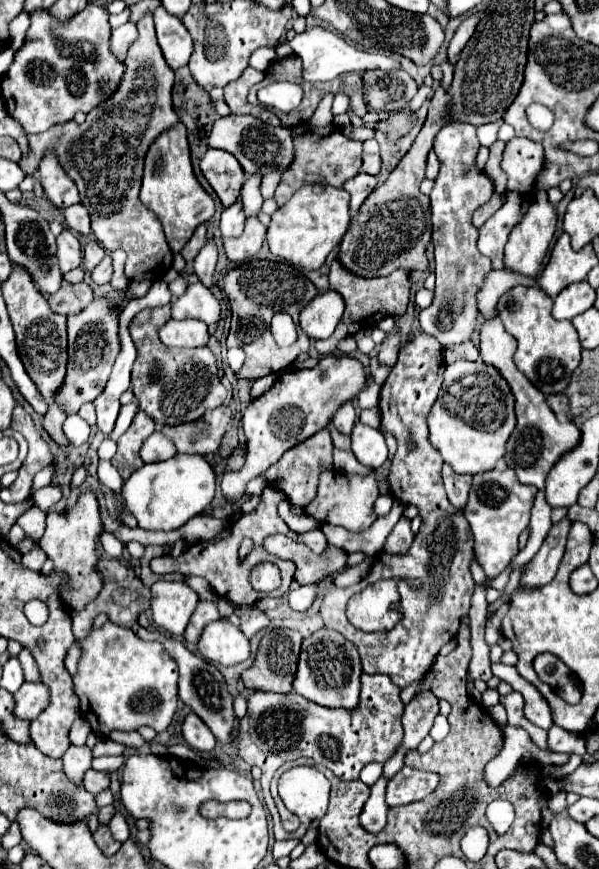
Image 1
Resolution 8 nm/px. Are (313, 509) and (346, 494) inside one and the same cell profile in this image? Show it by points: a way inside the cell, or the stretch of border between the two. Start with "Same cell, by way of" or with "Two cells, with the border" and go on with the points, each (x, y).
Same cell, by way of (330, 501)

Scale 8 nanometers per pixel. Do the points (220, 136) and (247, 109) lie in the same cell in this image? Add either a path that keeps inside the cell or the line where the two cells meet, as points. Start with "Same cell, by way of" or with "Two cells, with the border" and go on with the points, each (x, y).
Two cells, with the border (230, 112), (236, 113), (237, 115), (250, 115), (275, 127), (278, 127), (280, 124)

